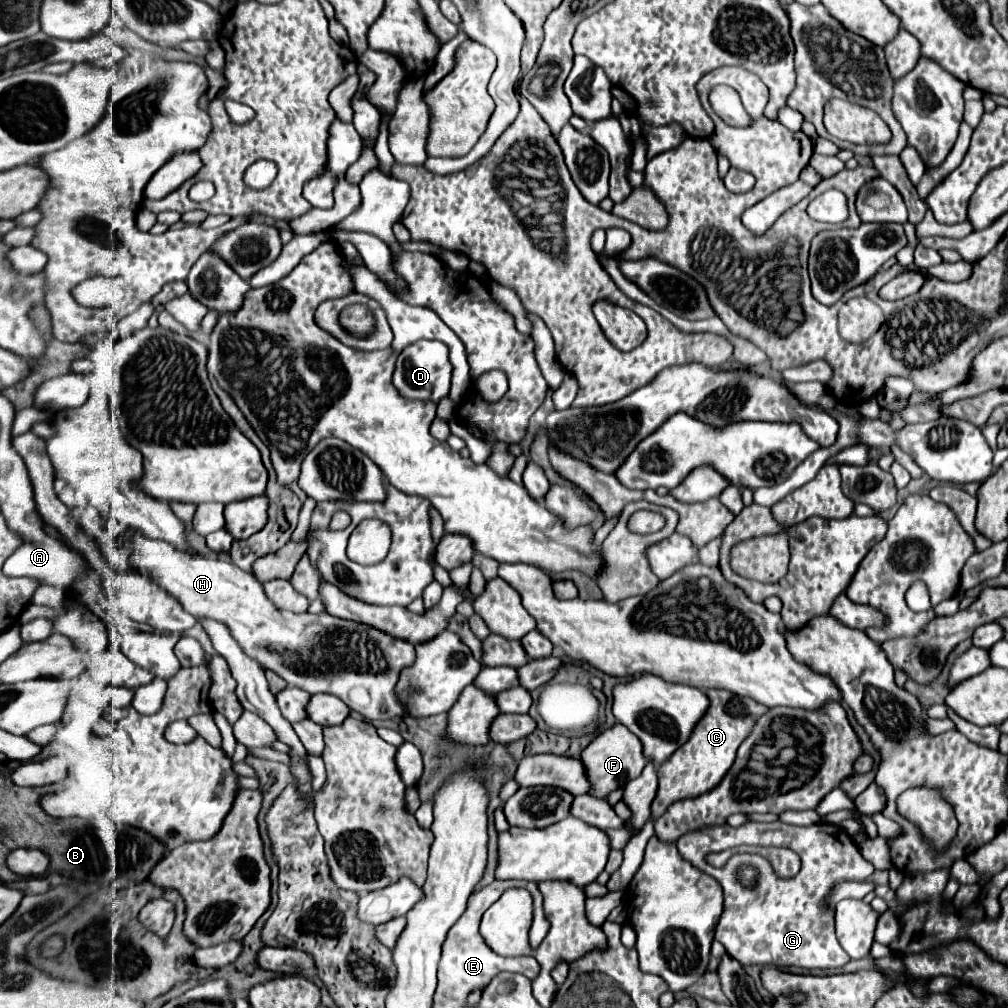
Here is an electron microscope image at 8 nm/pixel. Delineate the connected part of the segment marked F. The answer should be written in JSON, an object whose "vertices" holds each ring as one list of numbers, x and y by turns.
{"vertices":[[616,722,612,728,600,732,584,750,582,750,582,764,586,768,586,778,590,784,590,796,606,800,610,792,624,788,630,780,634,780,648,760,642,754,642,744,640,740,620,722]]}

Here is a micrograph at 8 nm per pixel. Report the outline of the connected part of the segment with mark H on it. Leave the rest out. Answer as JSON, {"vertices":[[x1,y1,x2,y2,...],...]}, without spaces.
{"vertices":[[118,524,118,530,118,538,126,544,128,562,134,570,156,580,170,596,176,596,182,608,196,620,214,618,228,624,238,646,252,660,258,660,264,670,272,670,284,678,288,686,302,688,310,694,334,694,366,720,406,716,402,714,404,706,394,696,394,686,400,670,414,662,414,646,408,640,386,636,386,632,378,632,378,628,370,628,368,624,338,620,328,612,294,614,278,610,266,598,262,584,232,562,196,552,178,552,174,544,144,538,136,528,126,528,122,524]]}

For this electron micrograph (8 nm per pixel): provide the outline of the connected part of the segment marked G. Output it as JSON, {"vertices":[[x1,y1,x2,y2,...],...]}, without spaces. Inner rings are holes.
{"vertices":[[780,820,746,822,738,828,722,824,702,828,702,832,688,832,676,846,686,860,716,878,724,888,724,912,718,922,718,942,722,942,726,952,744,966,800,966,812,970,842,968,850,960,836,940,834,910,830,910,826,902,828,892,840,880,868,880,874,866,860,854,858,846,842,826,824,822,812,826,790,826],[740,844,790,848,800,856,802,868,794,878,780,880,774,872,762,872,760,856,736,854,724,868,712,868,702,860,702,854,721,852],[740,866,756,868,758,878,754,886,748,888,738,882]]}

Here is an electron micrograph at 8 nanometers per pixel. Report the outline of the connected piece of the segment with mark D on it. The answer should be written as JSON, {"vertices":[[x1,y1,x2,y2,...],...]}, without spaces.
{"vertices":[[418,340,406,346,398,356,392,383,406,398,434,400,434,402,446,398,450,392,450,380,452,380,452,364,450,364,448,352,450,352,448,346,438,340]]}

